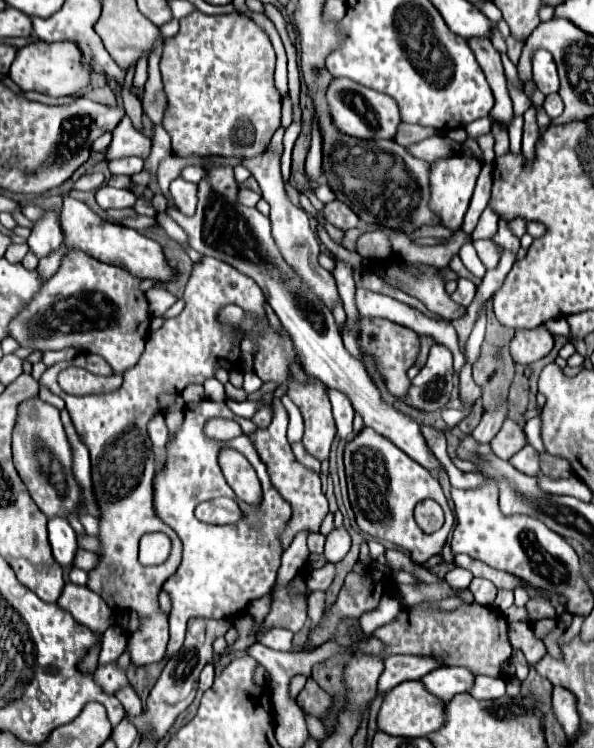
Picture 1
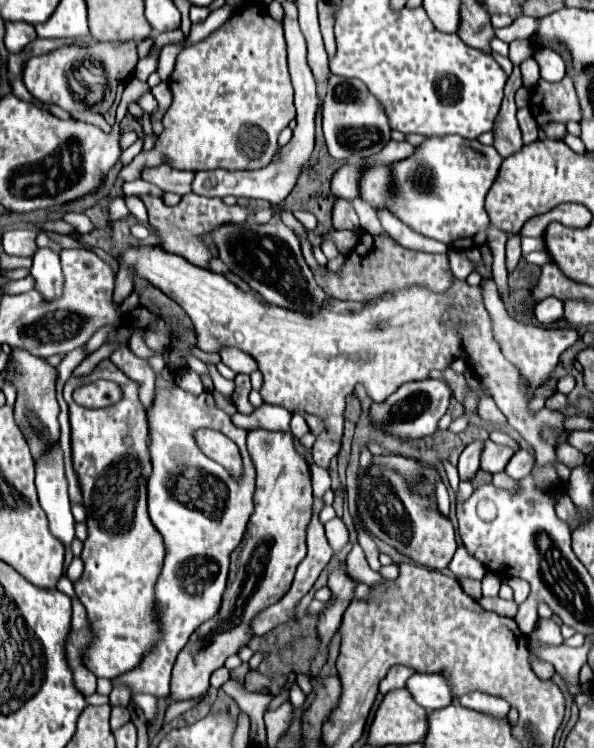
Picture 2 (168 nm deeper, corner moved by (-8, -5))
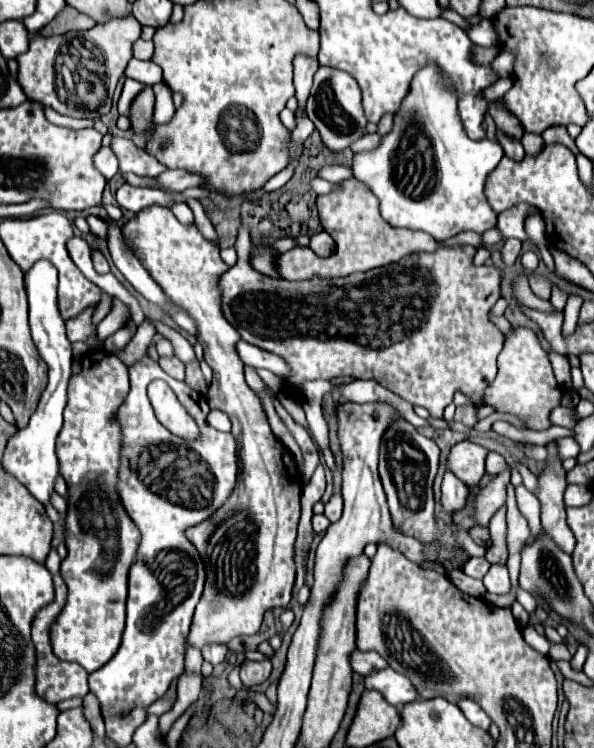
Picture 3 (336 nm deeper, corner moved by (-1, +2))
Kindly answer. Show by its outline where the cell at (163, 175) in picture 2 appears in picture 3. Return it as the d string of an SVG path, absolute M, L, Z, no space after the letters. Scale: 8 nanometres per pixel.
M113 137L111 149L119 159L119 171L121 173L135 173L141 177L157 177L165 171L165 167L145 149L139 149L131 139L127 137Z

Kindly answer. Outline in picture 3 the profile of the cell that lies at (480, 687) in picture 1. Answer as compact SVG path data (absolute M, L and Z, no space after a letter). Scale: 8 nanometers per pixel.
M461 699L459 701L459 709L463 711L463 715L467 717L467 721L479 729L489 729L492 721L490 717L473 701L473 699Z

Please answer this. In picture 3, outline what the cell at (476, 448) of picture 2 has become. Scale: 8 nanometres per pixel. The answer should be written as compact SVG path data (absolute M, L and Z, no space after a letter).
M445 473L443 485L441 485L441 507L447 515L455 515L459 513L469 497L469 489L453 475L453 473Z

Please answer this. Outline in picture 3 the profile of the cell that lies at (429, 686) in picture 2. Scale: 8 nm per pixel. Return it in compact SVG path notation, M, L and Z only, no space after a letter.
M391 667L369 673L367 677L363 677L363 683L365 683L365 689L379 691L385 697L385 701L389 701L395 707L401 707L417 699L417 691L411 685L411 681L405 675L393 671Z

